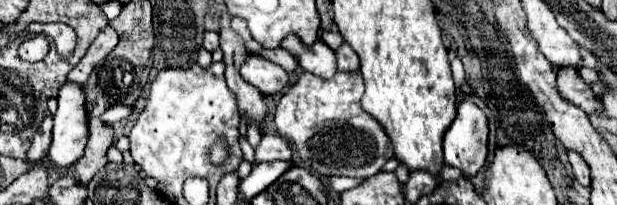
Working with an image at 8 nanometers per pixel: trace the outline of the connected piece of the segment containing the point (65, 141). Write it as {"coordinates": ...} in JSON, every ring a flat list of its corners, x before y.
{"coordinates":[[65,82,59,88,59,110,53,116,53,142,49,148,49,162,57,166,71,166,83,156,89,136,87,110,85,110,85,86]]}

